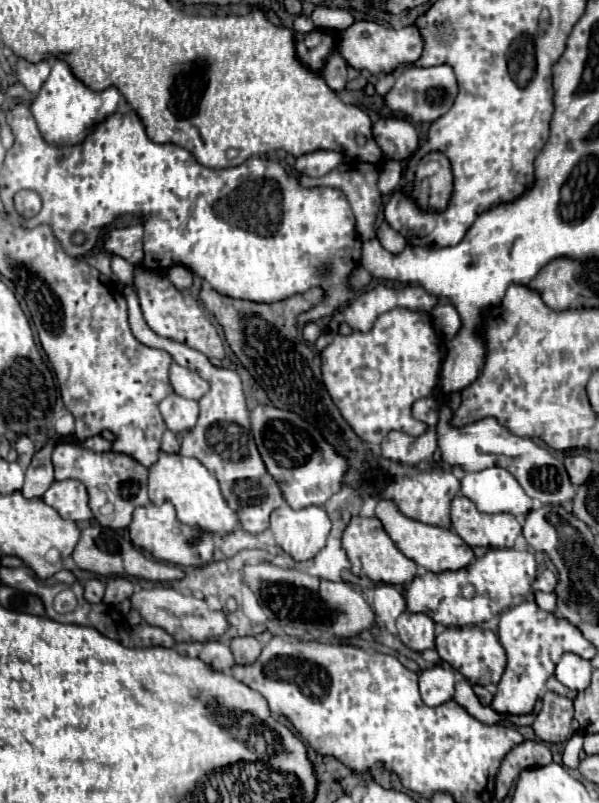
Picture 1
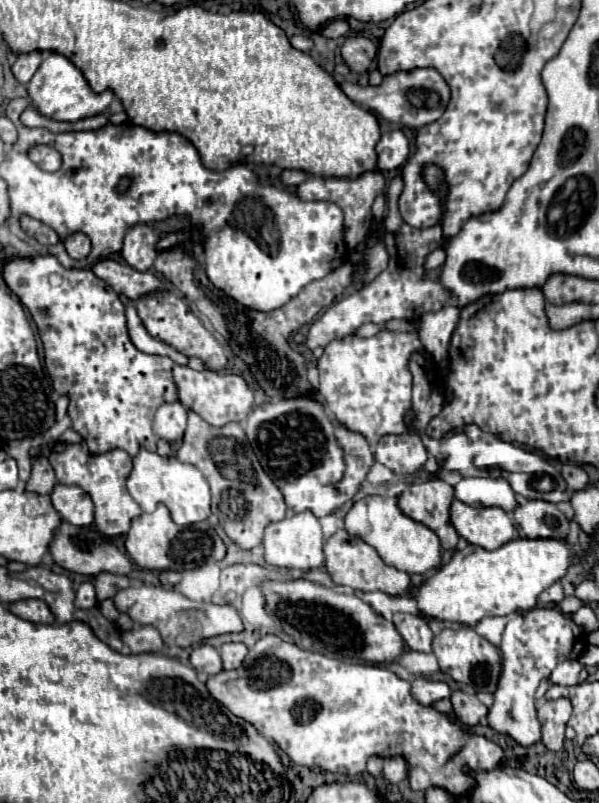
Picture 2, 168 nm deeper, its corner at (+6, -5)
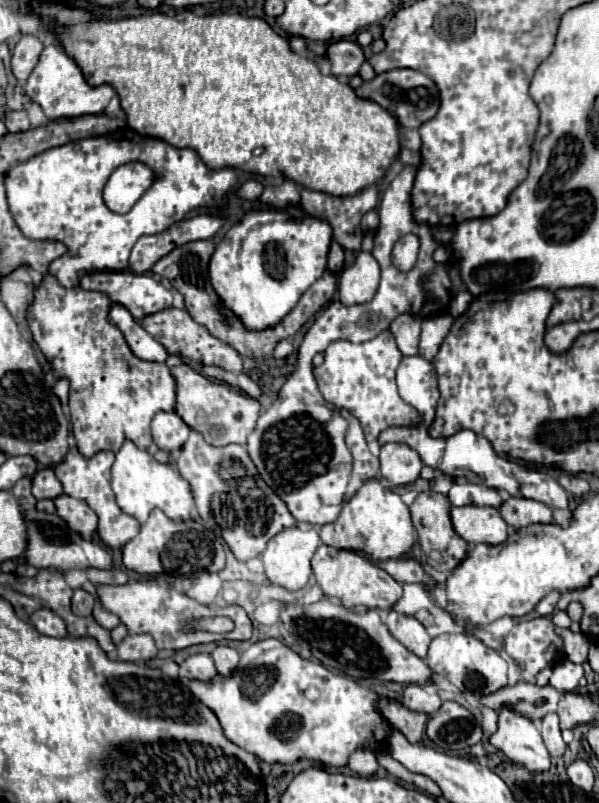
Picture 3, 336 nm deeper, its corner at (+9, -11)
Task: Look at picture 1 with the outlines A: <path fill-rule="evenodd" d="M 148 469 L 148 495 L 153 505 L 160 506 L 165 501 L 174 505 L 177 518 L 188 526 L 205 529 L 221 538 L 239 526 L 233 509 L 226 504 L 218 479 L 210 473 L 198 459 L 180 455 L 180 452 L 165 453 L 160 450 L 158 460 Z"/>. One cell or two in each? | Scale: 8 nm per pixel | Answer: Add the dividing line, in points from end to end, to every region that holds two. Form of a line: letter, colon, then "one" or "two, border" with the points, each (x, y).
A: one

